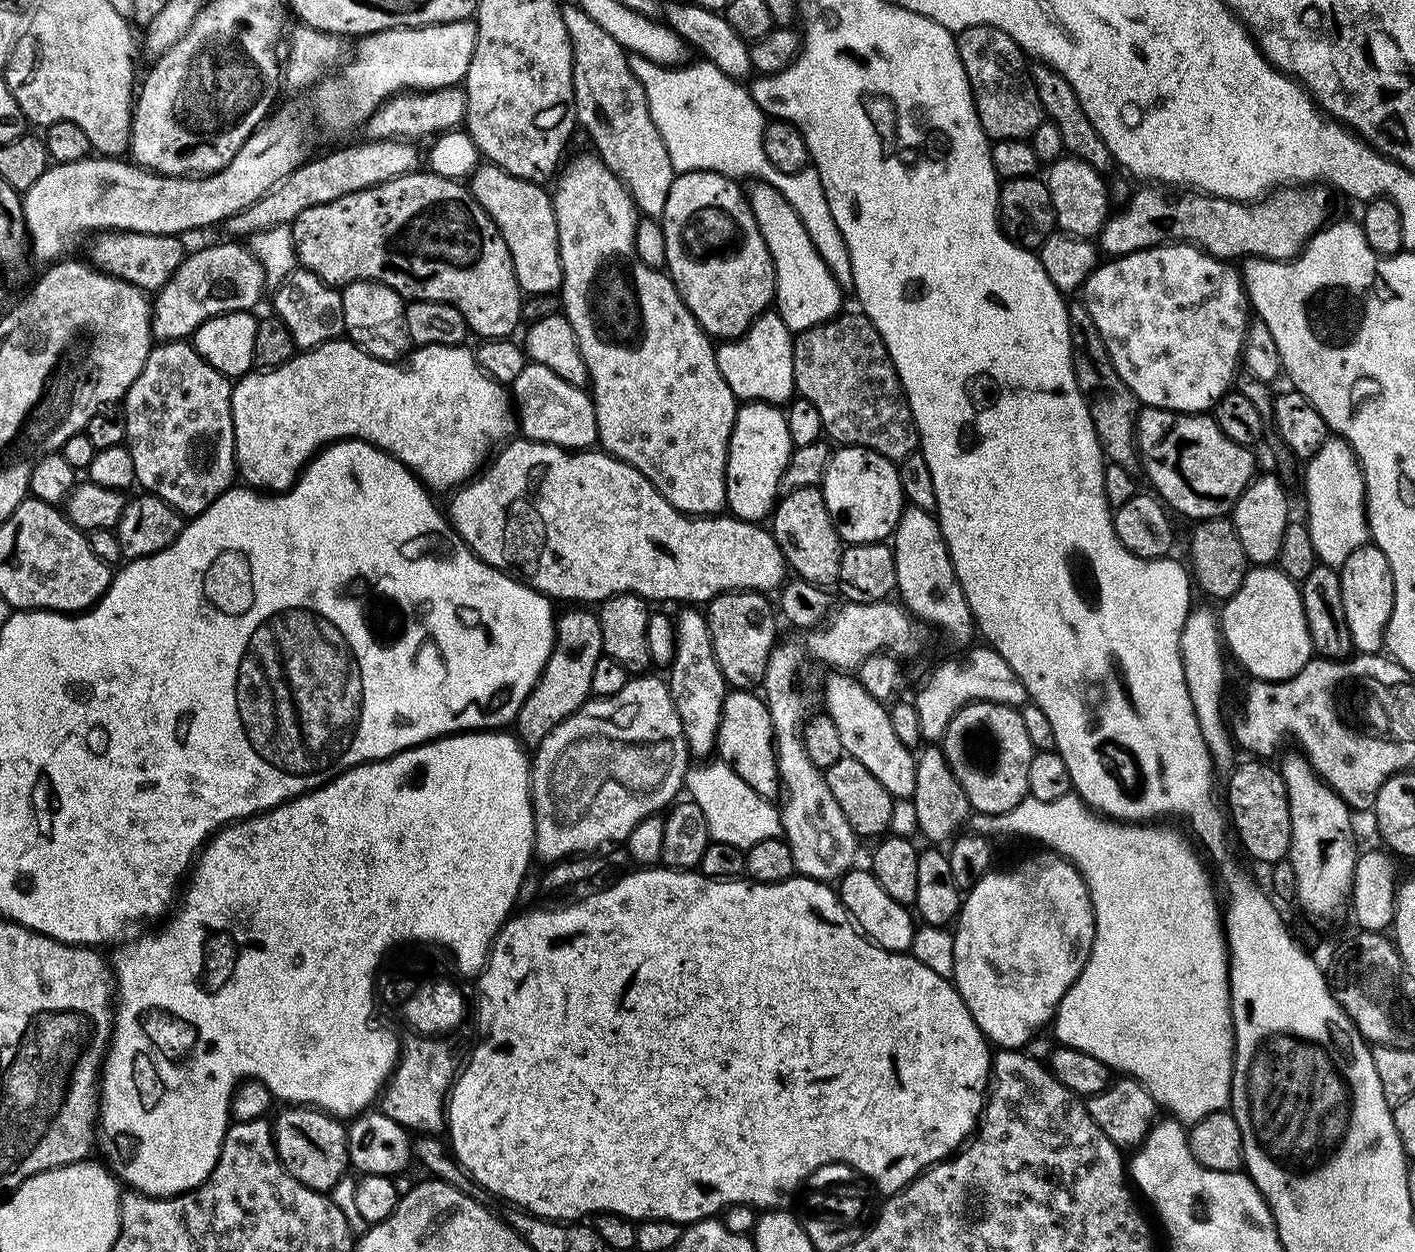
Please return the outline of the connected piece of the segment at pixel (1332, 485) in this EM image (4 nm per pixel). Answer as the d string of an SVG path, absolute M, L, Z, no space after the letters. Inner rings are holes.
M1330 438L1314 454L1314 458L1307 461L1304 472L1304 496L1308 499L1308 517L1306 523L1310 530L1310 539L1314 542L1317 561L1328 564L1339 570L1342 562L1358 550L1358 546L1369 543L1368 526L1366 523L1366 509L1364 506L1364 475L1360 473L1360 463L1352 452L1351 446L1342 439Z

